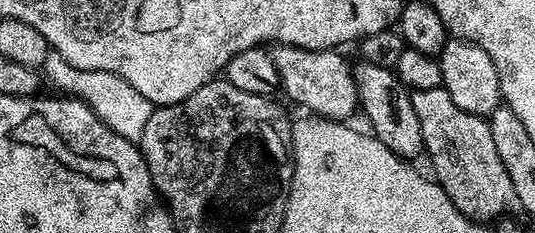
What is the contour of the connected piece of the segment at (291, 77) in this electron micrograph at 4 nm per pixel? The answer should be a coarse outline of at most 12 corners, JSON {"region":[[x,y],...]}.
{"region":[[336,49],[270,51],[283,94],[324,121],[360,97]]}

